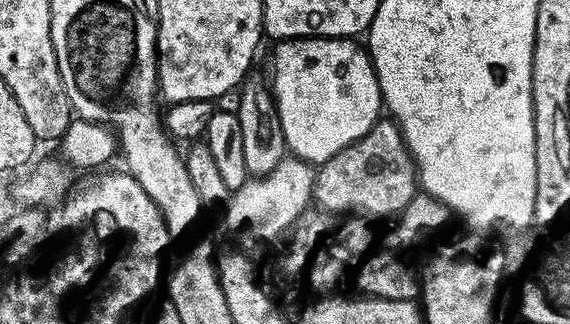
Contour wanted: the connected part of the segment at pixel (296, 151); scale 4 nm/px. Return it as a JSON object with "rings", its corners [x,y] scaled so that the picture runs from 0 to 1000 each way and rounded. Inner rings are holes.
{"rings":[[[530,114],[493,120],[479,151],[475,296],[496,392],[502,463],[528,497],[554,515],[616,441],[637,429],[672,349],[672,302],[654,216],[654,188],[618,114]]]}

